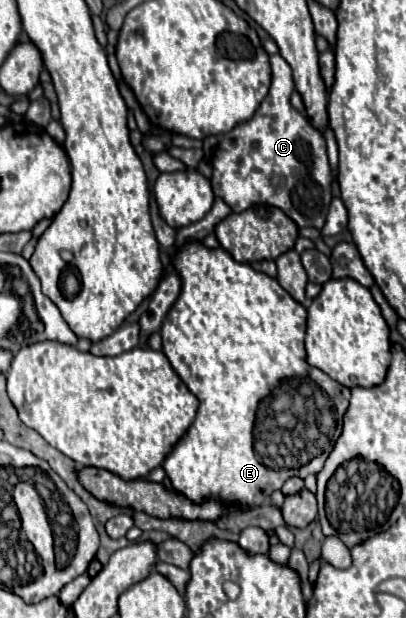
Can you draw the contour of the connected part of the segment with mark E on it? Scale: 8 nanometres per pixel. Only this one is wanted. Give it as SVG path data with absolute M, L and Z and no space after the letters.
M198 240L182 244L172 256L172 266L182 278L182 290L160 330L162 352L188 390L200 400L200 408L190 430L170 450L162 468L172 488L192 502L212 496L256 508L274 490L280 490L288 478L306 478L324 466L332 444L342 432L342 414L350 390L336 380L330 382L328 374L306 362L306 310L286 294L278 280L256 272L248 264L234 262L226 250L206 248Z

